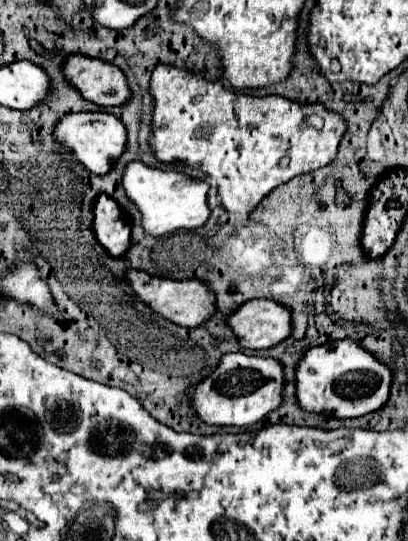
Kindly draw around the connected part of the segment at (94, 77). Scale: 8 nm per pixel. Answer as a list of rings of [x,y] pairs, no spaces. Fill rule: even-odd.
[[[70,55],[64,63],[64,75],[84,99],[100,107],[118,107],[132,97],[126,75],[102,59]]]

